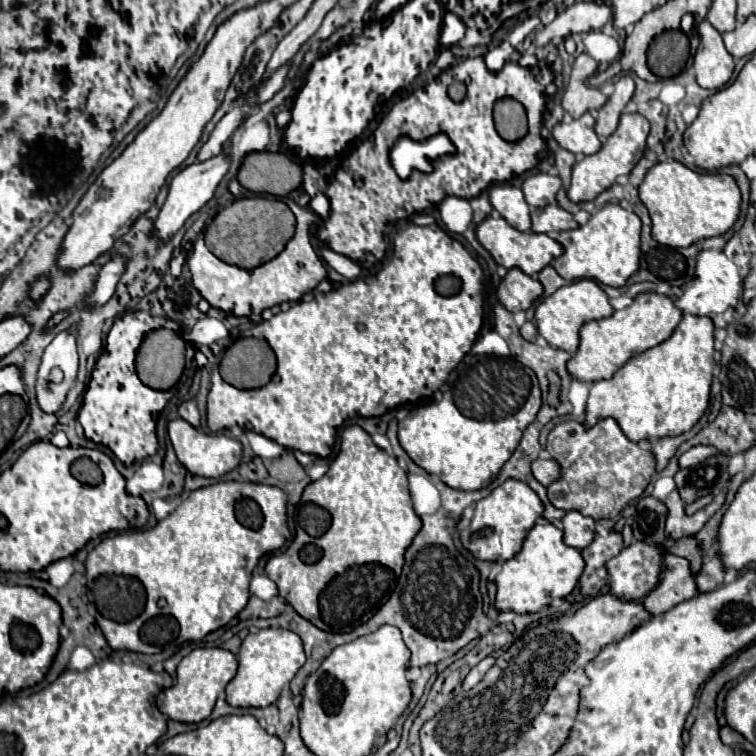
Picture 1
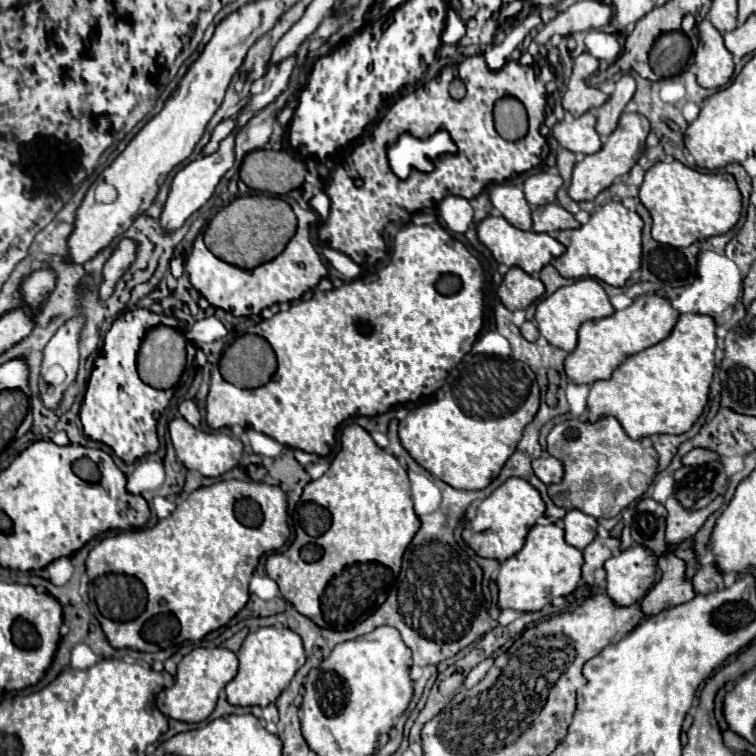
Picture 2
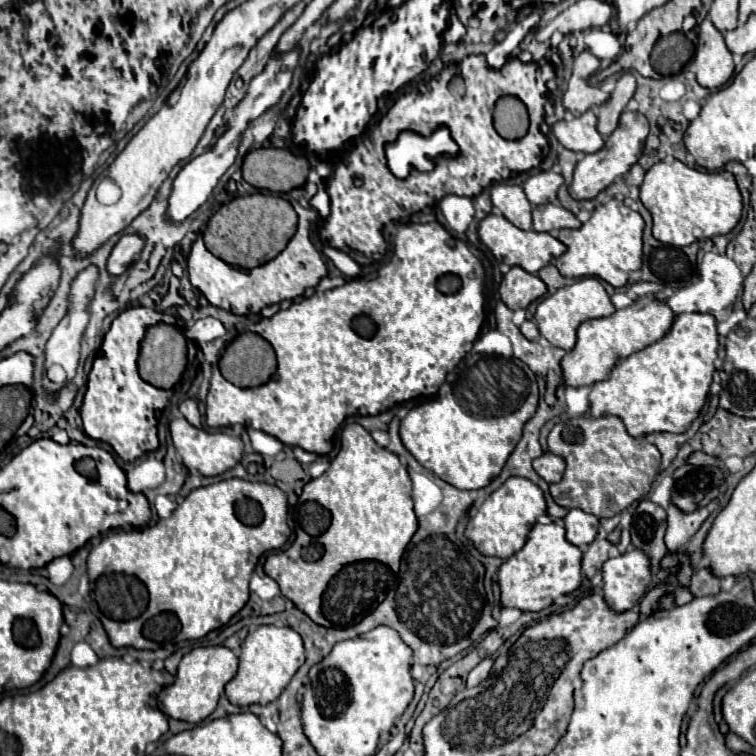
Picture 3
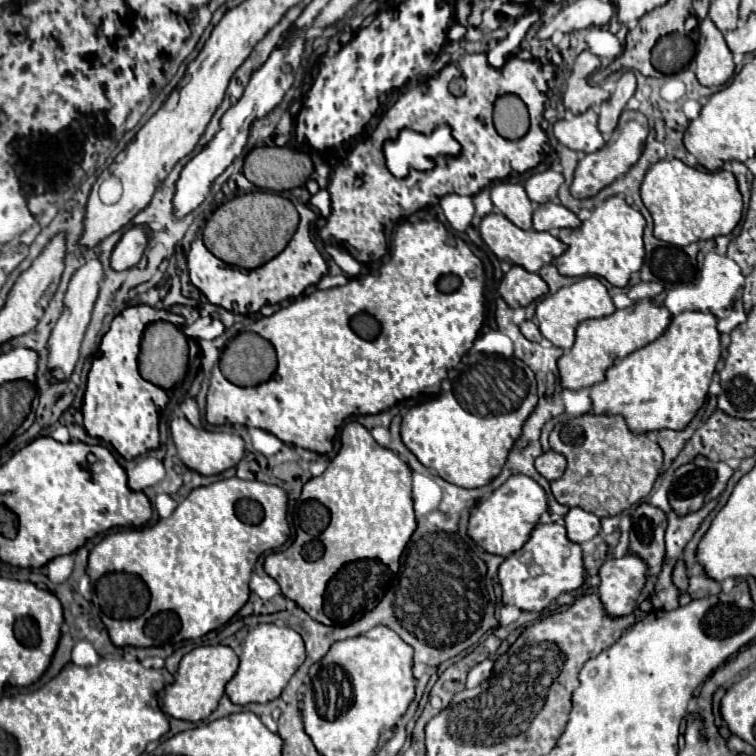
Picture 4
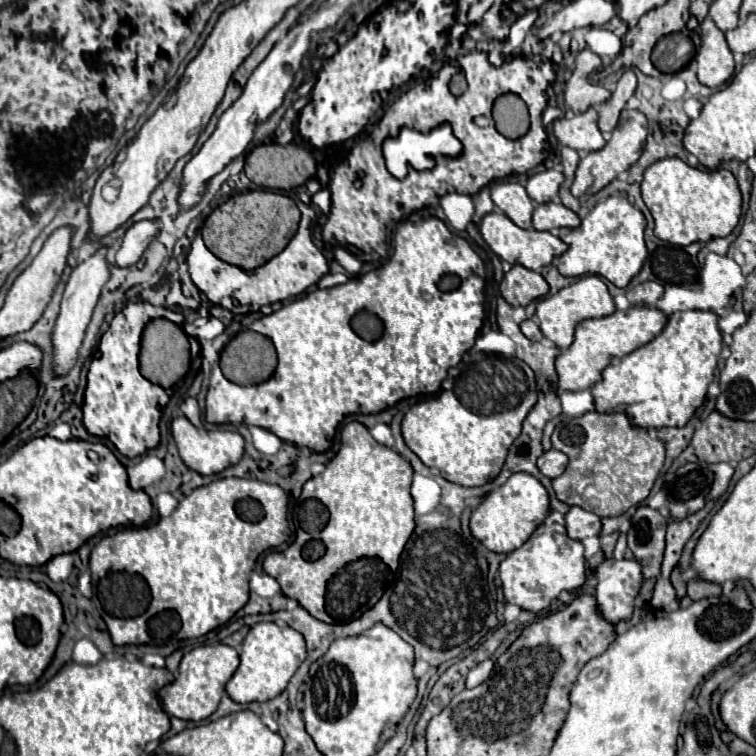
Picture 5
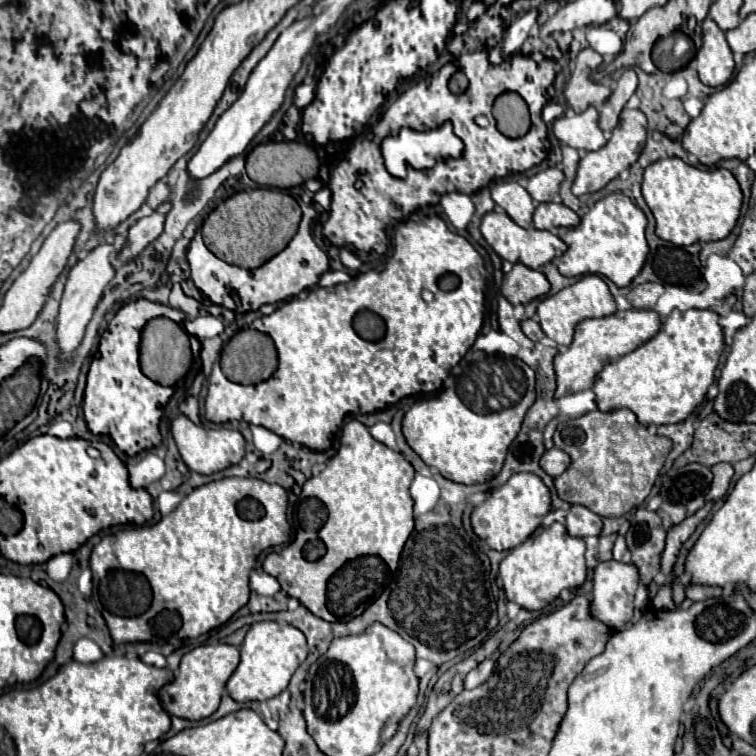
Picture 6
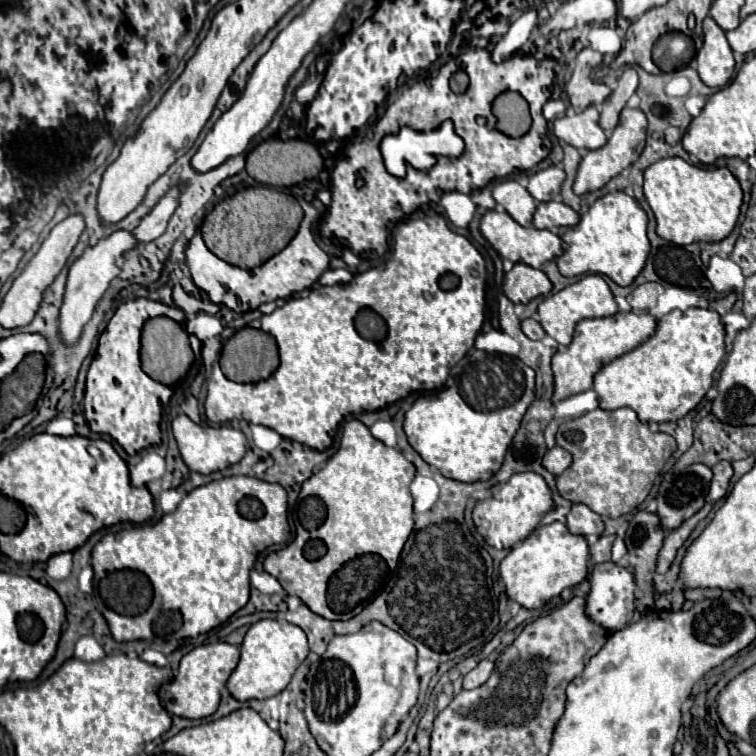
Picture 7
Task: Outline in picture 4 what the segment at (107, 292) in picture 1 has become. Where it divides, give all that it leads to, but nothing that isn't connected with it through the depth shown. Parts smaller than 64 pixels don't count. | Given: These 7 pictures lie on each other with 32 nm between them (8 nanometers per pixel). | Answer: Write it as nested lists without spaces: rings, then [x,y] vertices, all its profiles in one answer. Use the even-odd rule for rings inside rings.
[[[148,224],[132,226],[130,230],[126,230],[124,236],[122,236],[122,240],[112,250],[110,266],[114,270],[126,270],[130,266],[136,266],[138,260],[140,260],[140,256],[142,256],[142,252],[146,250],[148,234],[150,234],[150,226]]]

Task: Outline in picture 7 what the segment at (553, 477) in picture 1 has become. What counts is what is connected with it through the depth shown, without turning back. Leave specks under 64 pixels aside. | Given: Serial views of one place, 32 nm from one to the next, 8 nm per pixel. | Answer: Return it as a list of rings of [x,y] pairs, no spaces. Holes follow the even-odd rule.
[[[554,446],[544,454],[542,464],[548,472],[552,472],[554,476],[560,476],[572,464],[572,454],[560,446]]]

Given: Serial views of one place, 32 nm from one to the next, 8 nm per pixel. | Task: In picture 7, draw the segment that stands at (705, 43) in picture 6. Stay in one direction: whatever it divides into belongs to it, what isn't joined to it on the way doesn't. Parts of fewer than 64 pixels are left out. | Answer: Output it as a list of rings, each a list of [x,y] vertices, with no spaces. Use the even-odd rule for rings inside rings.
[[[712,16],[704,18],[704,44],[696,56],[698,74],[704,84],[722,88],[734,74],[734,56],[726,40],[726,32]]]

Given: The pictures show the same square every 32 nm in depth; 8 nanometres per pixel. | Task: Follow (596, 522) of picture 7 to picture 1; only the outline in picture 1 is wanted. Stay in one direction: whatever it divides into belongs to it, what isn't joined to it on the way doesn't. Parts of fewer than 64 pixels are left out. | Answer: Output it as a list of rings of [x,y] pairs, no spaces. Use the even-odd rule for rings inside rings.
[[[572,510],[562,518],[562,524],[564,524],[564,542],[568,546],[582,550],[594,540],[596,522],[592,518]]]

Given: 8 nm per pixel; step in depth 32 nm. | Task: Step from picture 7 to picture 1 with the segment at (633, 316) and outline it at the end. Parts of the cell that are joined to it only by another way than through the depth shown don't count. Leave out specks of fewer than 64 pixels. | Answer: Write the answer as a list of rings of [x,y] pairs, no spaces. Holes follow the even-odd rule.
[[[644,292],[636,296],[628,308],[616,310],[608,318],[586,322],[580,328],[580,346],[576,354],[572,354],[572,358],[566,362],[566,368],[570,376],[578,382],[596,382],[612,378],[612,374],[632,356],[668,340],[680,318],[682,310],[674,306],[672,298],[658,292]]]

